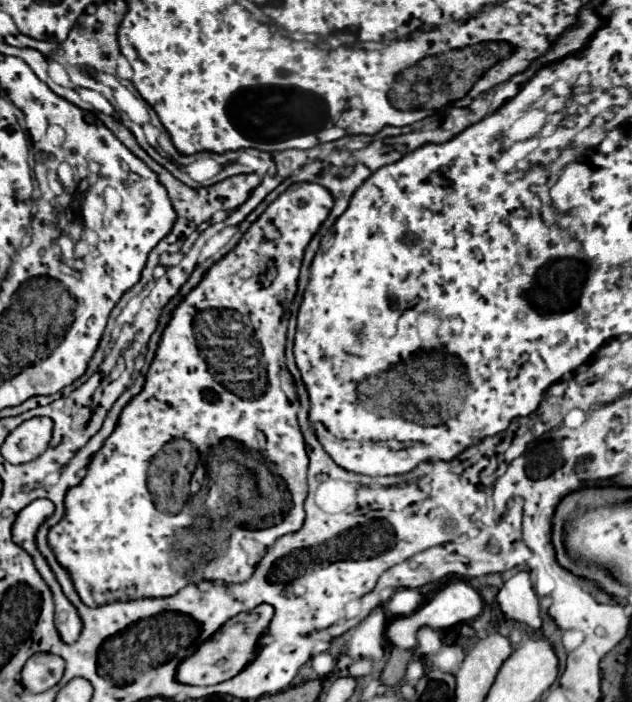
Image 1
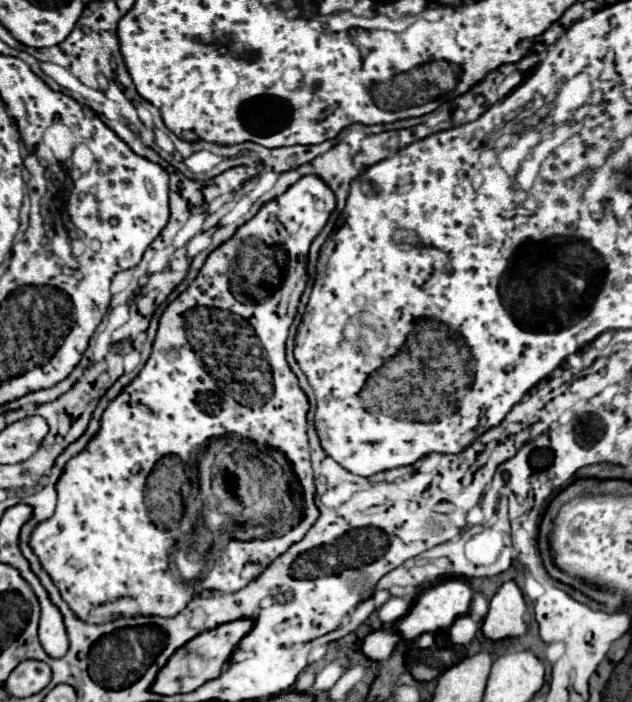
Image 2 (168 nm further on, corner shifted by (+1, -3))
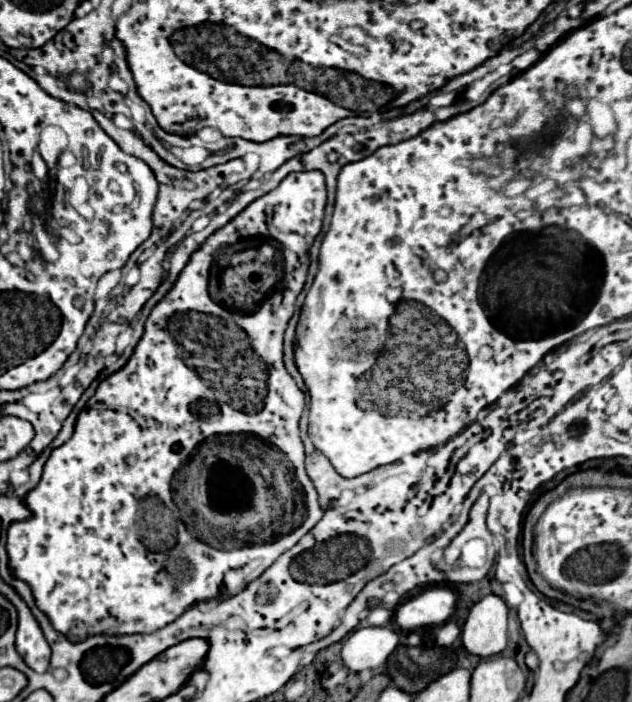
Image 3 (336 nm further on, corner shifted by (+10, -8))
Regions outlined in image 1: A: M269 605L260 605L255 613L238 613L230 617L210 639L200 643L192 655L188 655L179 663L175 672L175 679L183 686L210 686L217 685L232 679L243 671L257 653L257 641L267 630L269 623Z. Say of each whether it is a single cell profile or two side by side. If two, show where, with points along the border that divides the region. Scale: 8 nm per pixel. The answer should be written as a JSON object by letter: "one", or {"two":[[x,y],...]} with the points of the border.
{"A":"one"}

